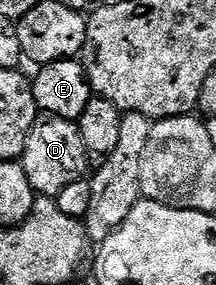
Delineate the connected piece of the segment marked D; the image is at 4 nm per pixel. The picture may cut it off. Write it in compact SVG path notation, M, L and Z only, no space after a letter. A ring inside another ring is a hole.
M50 113L44 114L33 125L19 160L23 171L27 171L27 179L34 193L54 199L61 194L63 187L71 187L71 183L82 180L86 176L85 168L91 164L76 124Z

